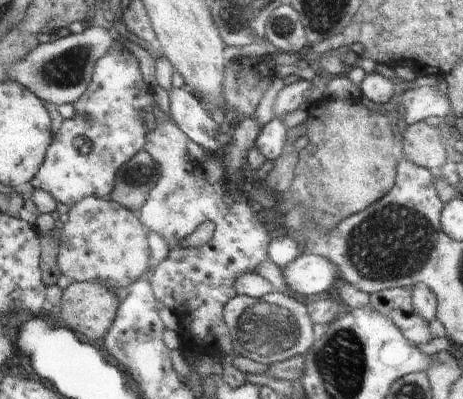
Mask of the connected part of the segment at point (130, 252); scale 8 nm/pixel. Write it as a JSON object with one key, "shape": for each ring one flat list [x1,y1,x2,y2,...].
{"shape":[[86,197,73,204,68,211,68,221,60,229,62,235,59,238,57,265,61,274,71,282,98,283,114,292,120,288,128,288,150,268,150,244,140,221,132,214,132,210,110,198]]}

